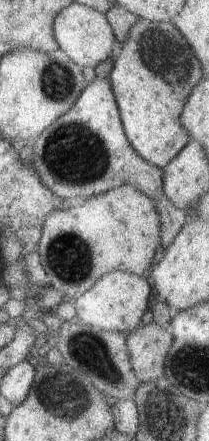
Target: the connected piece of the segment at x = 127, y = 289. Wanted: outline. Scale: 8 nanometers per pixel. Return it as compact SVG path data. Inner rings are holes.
M121 270L112 271L103 274L94 286L73 300L75 319L97 329L128 334L142 324L140 318L148 310L148 298L150 283L147 275L139 277Z

